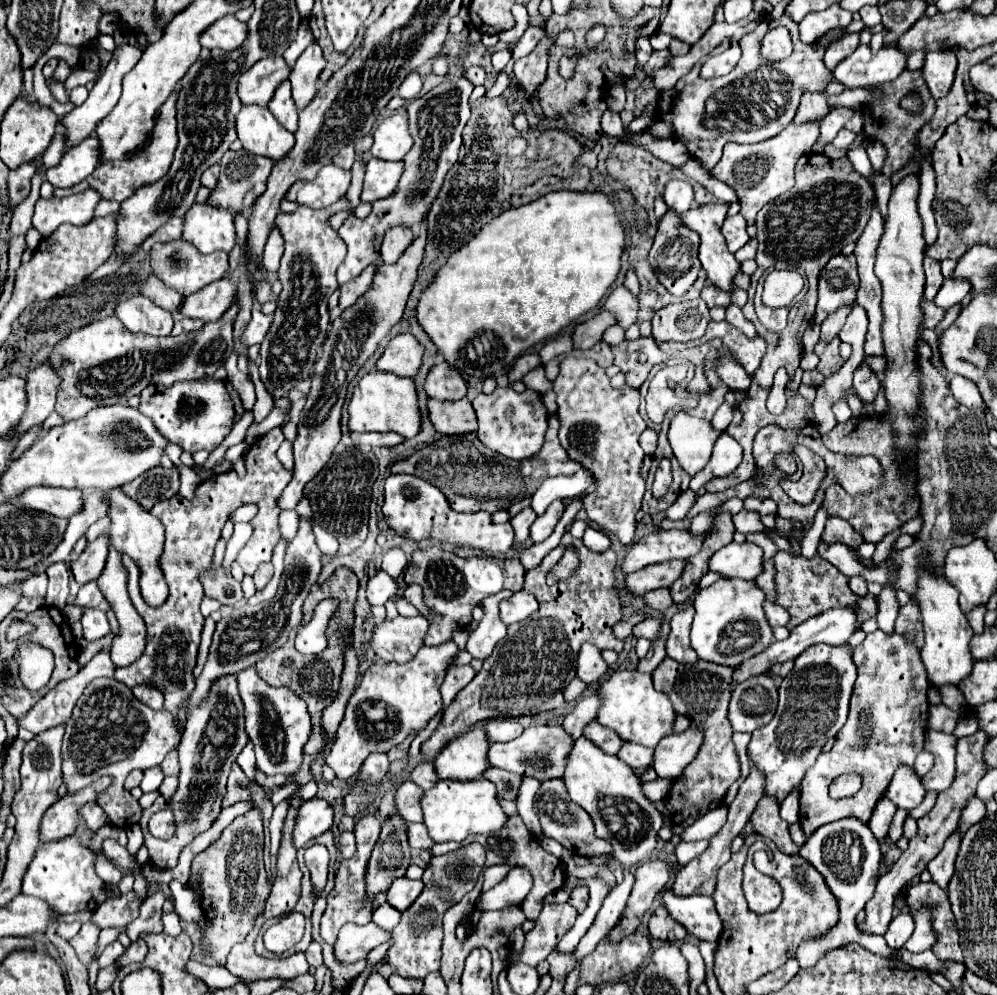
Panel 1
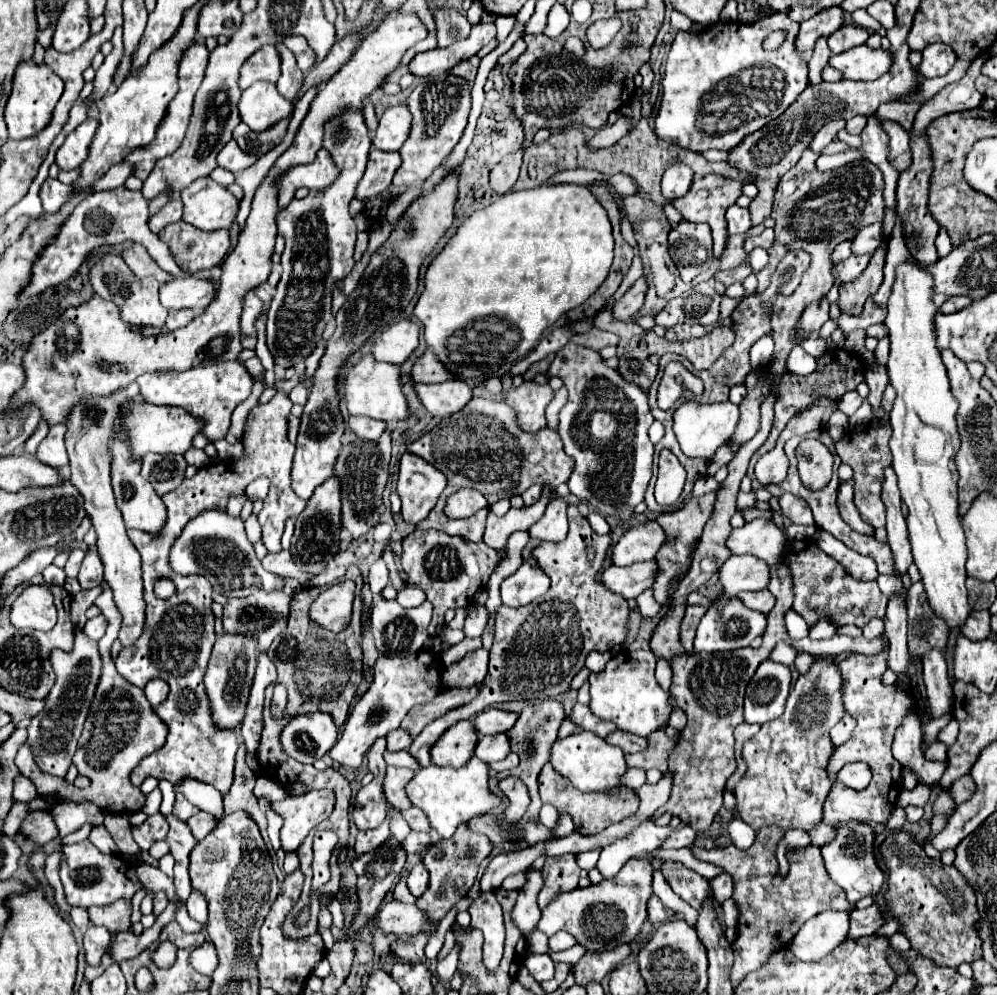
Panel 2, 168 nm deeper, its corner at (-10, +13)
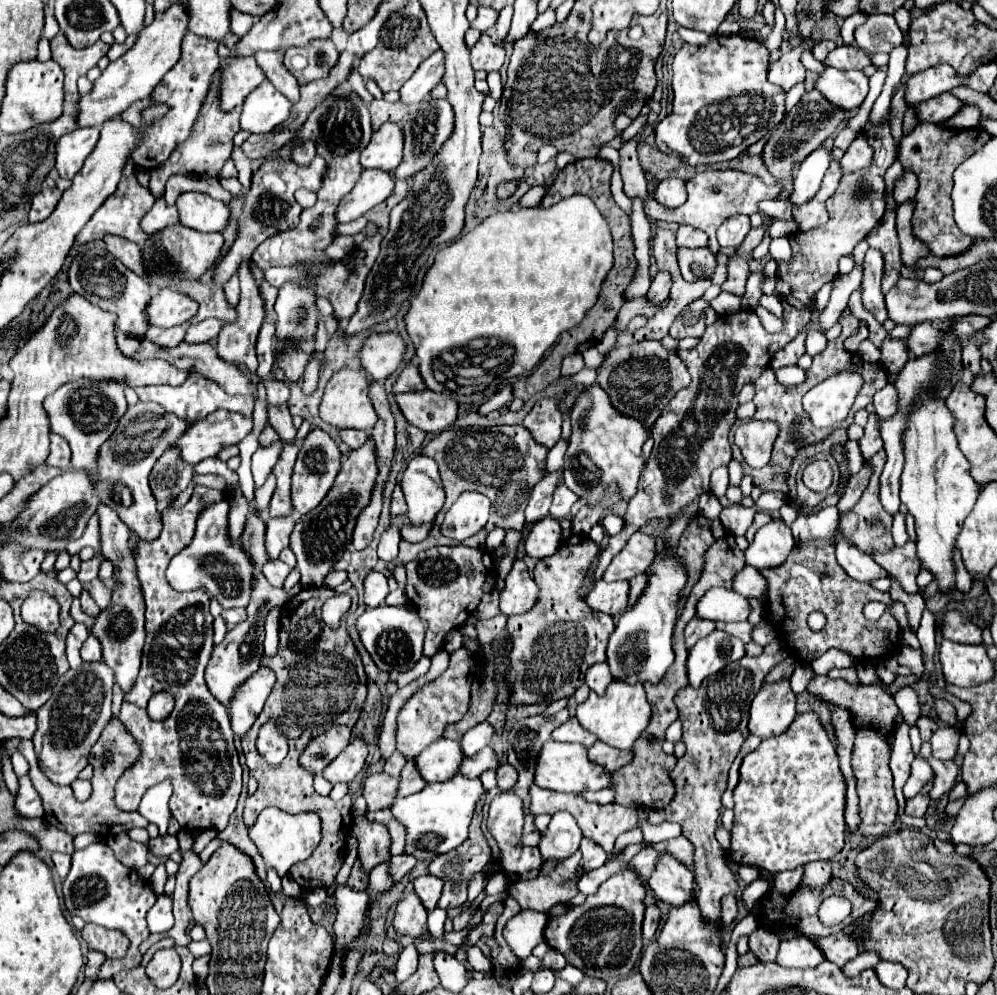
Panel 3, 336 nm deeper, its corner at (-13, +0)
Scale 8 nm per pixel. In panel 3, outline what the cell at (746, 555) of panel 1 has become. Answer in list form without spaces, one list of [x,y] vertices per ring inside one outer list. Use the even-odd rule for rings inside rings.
[[[771,520],[769,524],[757,530],[753,542],[745,550],[745,558],[757,570],[777,568],[787,560],[793,546],[795,540],[791,536],[791,528],[781,520]],[[765,564],[775,564],[775,566],[765,566]]]

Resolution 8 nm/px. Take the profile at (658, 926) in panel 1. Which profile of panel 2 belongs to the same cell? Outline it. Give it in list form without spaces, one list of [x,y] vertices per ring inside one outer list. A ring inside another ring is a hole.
[[[652,895],[648,901],[648,921],[650,923],[662,923],[662,921],[672,919],[672,917],[674,917],[674,911],[664,907],[662,901],[656,895]]]

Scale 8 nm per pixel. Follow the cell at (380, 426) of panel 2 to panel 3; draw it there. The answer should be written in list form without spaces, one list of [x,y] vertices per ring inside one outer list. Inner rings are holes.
[[[341,430],[341,440],[349,446],[349,448],[361,448],[367,440],[369,440],[369,434],[363,432],[363,430]]]

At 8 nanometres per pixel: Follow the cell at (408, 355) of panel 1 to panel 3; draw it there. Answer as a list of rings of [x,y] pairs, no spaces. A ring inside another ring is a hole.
[[[371,334],[361,348],[361,366],[369,372],[369,376],[377,382],[387,380],[403,362],[405,342],[399,334]]]

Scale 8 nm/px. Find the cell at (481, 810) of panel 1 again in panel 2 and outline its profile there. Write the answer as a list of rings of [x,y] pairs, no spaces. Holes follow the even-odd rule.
[[[472,757],[460,769],[434,765],[418,769],[414,779],[410,779],[410,783],[406,785],[406,795],[414,807],[424,811],[430,827],[444,839],[452,837],[462,821],[468,823],[474,815],[482,815],[500,805],[500,799],[488,789],[488,765],[482,763],[478,757]]]

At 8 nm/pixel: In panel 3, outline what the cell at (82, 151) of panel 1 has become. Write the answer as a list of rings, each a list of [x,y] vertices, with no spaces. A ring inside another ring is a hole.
[[[77,128],[75,132],[65,134],[57,142],[57,172],[65,180],[73,180],[73,176],[83,168],[85,158],[91,154],[99,140],[99,128]]]

